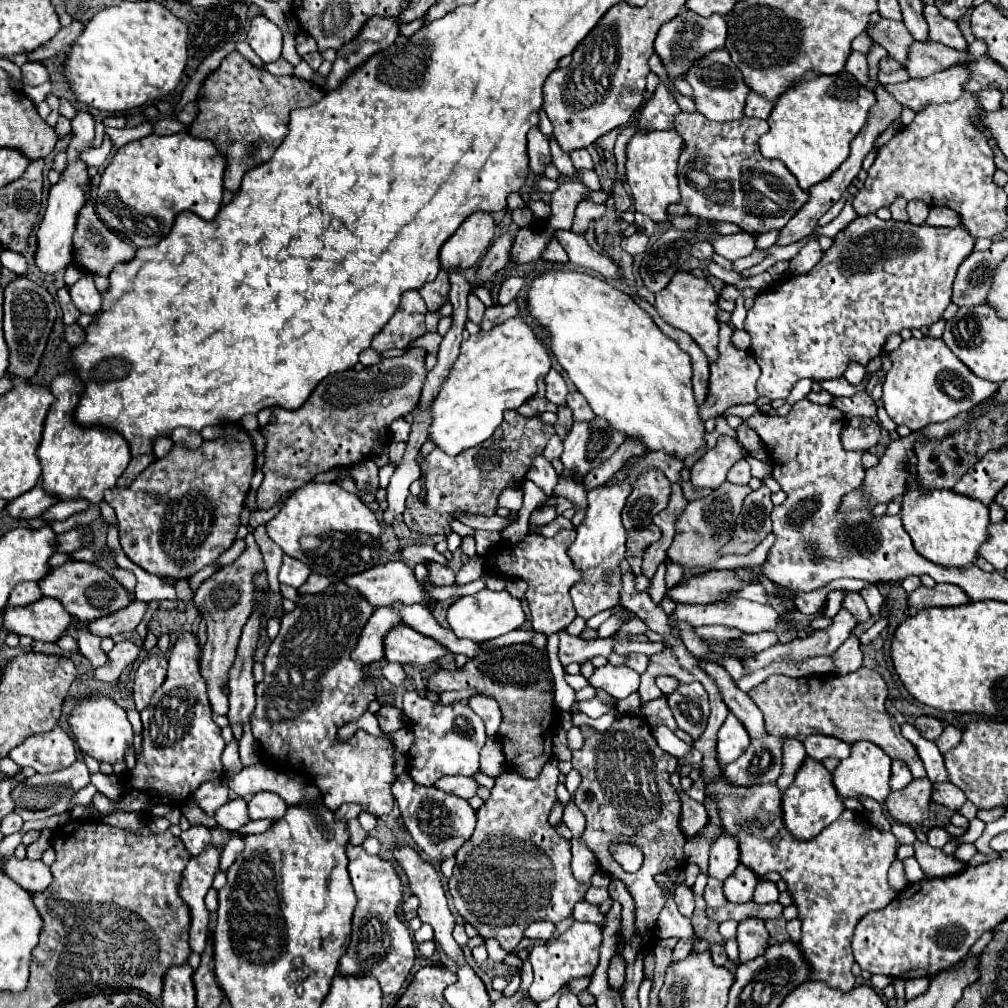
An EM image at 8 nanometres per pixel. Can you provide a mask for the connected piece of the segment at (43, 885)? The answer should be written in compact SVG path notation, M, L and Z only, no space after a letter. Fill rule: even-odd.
M11 856L3 864L3 870L29 892L41 892L51 886L51 868L41 860L17 860L15 856Z

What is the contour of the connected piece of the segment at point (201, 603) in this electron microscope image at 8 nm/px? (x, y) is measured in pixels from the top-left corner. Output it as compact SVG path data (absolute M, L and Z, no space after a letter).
M251 534L245 538L245 542L247 542L245 552L233 564L221 568L211 578L207 578L191 598L195 608L209 622L209 636L201 654L201 676L207 680L207 696L215 714L228 713L229 702L225 694L225 684L229 678L231 662L235 662L235 652L237 652L237 644L241 638L241 630L253 608L253 600L255 600L253 574L265 568L259 546L255 544Z

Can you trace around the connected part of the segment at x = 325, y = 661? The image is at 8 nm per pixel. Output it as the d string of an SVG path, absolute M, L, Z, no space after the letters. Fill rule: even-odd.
M339 582L335 588L327 588L319 594L305 594L297 608L281 618L281 630L271 642L265 656L265 680L255 686L257 706L251 714L251 730L255 740L265 752L265 760L277 768L299 766L299 774L313 778L315 786L321 790L325 806L337 810L341 804L361 804L369 814L381 818L391 814L395 798L391 794L391 784L395 782L395 748L389 740L371 736L365 730L357 730L349 740L339 742L337 732L345 724L361 718L367 712L371 700L375 700L375 686L371 678L365 678L363 664L351 660L351 648L357 642L359 630L365 626L367 618L373 614L373 606L353 588Z

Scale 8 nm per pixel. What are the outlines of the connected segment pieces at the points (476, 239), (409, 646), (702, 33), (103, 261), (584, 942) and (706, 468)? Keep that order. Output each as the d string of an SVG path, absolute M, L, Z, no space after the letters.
M471 214L463 226L443 244L439 252L441 266L451 268L471 268L487 252L495 234L495 222L491 214Z
M407 624L393 626L385 638L387 662L419 666L419 664L429 664L445 654L447 650L439 642L411 630Z
M683 6L683 10L673 20L661 26L655 38L655 54L661 58L669 80L675 82L675 78L685 80L687 70L691 70L691 62L695 62L695 58L703 58L703 54L709 54L711 50L723 50L725 40L727 40L727 22L723 16L713 14L711 18L703 18L693 10L685 10Z
M87 196L85 208L79 212L77 230L73 236L73 258L79 268L109 276L115 264L129 260L135 248L113 234L95 214Z
M573 922L573 926L557 938L557 942L535 946L529 956L535 974L535 980L529 988L531 1000L543 1002L550 999L567 980L591 976L595 966L599 964L599 946L601 946L601 928L595 924L581 924L581 922Z
M721 434L717 444L707 450L707 454L695 462L691 468L691 478L689 482L695 488L719 488L725 482L725 476L729 468L743 458L743 450L739 442L731 436Z

